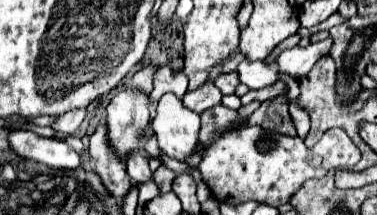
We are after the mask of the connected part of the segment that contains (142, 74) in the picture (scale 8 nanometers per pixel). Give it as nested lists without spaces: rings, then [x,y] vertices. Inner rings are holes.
[[[146,65],[144,69],[140,69],[140,71],[134,73],[130,85],[132,85],[134,89],[140,89],[140,91],[144,91],[144,93],[150,93],[150,91],[152,91],[152,77],[156,75],[158,69],[160,69],[158,65]]]

